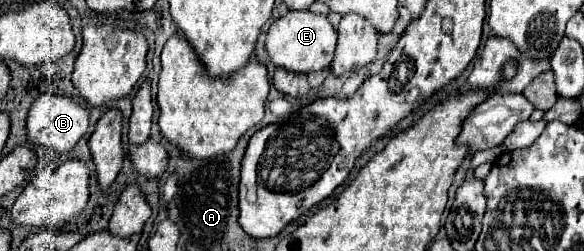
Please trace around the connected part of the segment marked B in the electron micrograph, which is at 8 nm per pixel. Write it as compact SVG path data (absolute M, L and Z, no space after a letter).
M42 94L30 108L28 114L28 142L38 146L50 146L54 150L66 152L70 148L76 146L76 142L84 136L86 128L88 128L88 110L76 102L70 94Z

